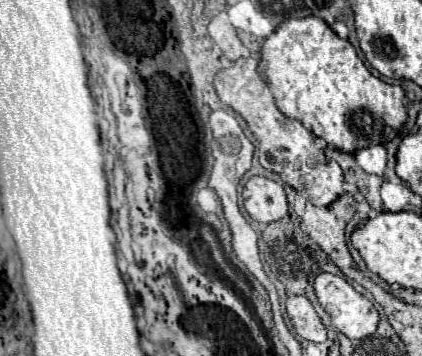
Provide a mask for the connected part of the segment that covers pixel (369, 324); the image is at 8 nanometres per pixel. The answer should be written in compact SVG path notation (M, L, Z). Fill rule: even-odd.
M319 274L315 278L315 294L317 294L317 300L323 306L323 310L331 316L333 326L339 332L343 332L347 338L351 338L351 340L365 338L377 330L379 314L377 314L375 306L363 294L355 292L355 288L345 278L335 276L335 274Z

